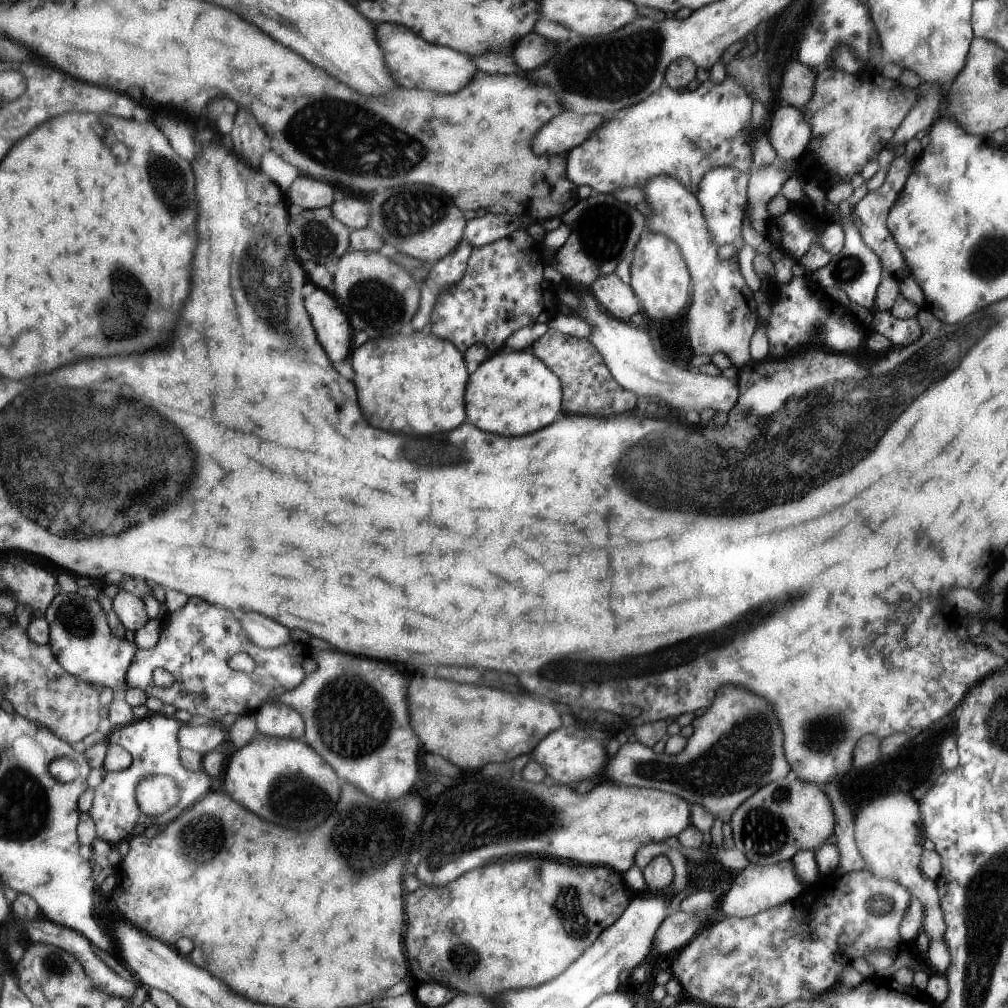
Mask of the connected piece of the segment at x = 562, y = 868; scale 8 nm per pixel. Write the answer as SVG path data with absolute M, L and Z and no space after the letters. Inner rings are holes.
M525 858L519 860L505 859L501 862L491 862L479 868L473 868L465 874L461 874L461 878L457 878L457 882L451 882L445 888L429 888L429 884L420 884L413 892L405 894L405 914L409 914L409 934L405 934L405 951L408 954L409 962L413 964L413 976L417 976L417 982L425 983L429 980L447 984L455 993L480 995L486 998L495 999L501 993L509 988L531 988L531 986L544 985L545 980L552 980L559 974L564 973L566 969L577 958L581 957L585 949L593 945L600 934L608 929L617 918L624 914L627 909L627 890L621 882L619 873L613 872L611 868L602 864L575 864L575 866L567 866L555 860L547 860L547 858Z

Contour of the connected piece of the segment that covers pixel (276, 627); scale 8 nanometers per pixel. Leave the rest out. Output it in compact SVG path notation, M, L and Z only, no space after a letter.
M257 612L241 616L241 624L254 645L265 649L278 648L291 641L291 630L281 626L281 622L273 622L273 618L265 618Z

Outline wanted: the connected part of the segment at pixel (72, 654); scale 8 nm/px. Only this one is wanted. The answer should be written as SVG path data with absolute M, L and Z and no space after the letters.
M61 592L46 613L50 626L50 646L57 661L69 674L93 684L97 690L110 688L114 696L122 696L130 688L128 672L138 647L135 642L120 638L113 632L107 616L107 610L99 600L91 600L79 592Z

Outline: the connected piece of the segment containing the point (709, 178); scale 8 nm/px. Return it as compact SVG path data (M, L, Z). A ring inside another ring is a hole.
M715 166L701 178L700 185L695 190L696 199L703 208L704 218L720 245L731 244L741 249L743 240L741 236L741 216L747 203L747 184L749 172L741 172L731 166Z

